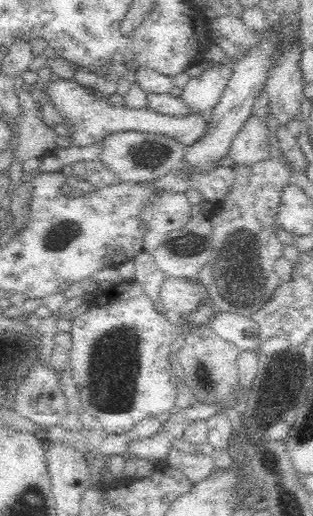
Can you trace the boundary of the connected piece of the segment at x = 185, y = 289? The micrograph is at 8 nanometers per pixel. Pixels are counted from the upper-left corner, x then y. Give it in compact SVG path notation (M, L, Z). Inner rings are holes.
M166 278L159 291L159 300L165 309L176 311L182 316L193 313L203 297L206 289L201 286L198 280L183 280L177 278Z

